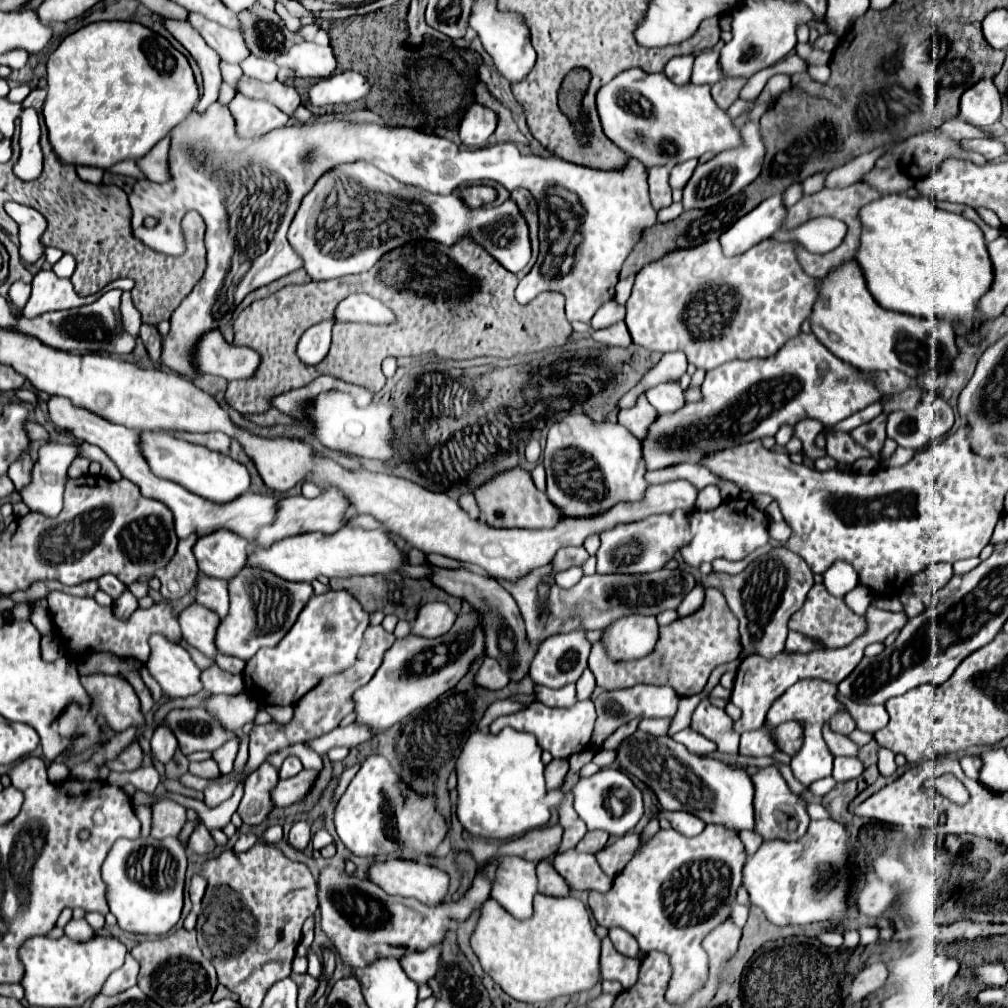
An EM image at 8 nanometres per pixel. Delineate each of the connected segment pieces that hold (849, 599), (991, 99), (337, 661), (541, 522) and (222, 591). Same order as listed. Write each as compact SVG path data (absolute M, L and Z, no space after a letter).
M857 586L855 590L851 590L845 598L845 604L849 610L855 610L855 612L865 612L869 608L869 602L871 602L871 592L865 588L865 586Z
M977 82L961 96L959 118L973 126L991 126L1001 118L1001 98L993 82Z
M329 590L327 594L311 596L287 636L277 646L257 650L257 654L247 660L243 672L247 696L257 700L259 706L297 704L323 676L337 674L355 662L367 626L369 614L347 590Z
M509 468L503 470L499 474L495 474L491 480L487 480L485 484L477 486L473 490L473 496L477 500L479 510L485 516L485 522L489 526L495 528L531 528L531 530L539 530L539 528L551 528L559 524L559 510L557 506L547 498L545 492L537 490L531 474L521 468Z
M203 576L197 580L197 594L195 602L215 610L219 616L227 614L229 610L229 594L227 594L227 580Z

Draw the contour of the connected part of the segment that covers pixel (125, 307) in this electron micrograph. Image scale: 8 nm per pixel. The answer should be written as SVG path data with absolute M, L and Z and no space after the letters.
M123 292L119 310L121 310L121 326L123 326L123 330L127 334L131 334L131 336L137 336L139 334L139 326L141 326L141 316L139 316L137 308L133 306L129 292Z

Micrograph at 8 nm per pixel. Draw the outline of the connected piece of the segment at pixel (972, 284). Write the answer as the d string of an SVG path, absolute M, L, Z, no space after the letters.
M887 194L883 198L865 204L859 210L859 220L861 220L861 236L855 260L865 274L867 288L883 308L931 320L935 318L959 320L965 326L971 326L979 320L979 314L975 312L977 308L975 302L987 292L987 286L991 286L993 274L983 232L975 222L939 210L929 198L923 196L909 198L903 194Z

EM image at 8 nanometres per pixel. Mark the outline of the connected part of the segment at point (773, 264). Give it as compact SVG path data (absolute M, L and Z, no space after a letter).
M767 238L767 240L759 242L757 246L749 248L747 252L743 252L739 256L727 258L719 250L719 242L717 240L707 240L707 242L703 242L699 246L693 246L693 248L677 248L677 250L671 250L663 258L653 260L653 262L649 262L647 266L643 266L639 270L639 274L635 276L633 292L631 292L631 296L627 300L627 316L625 316L627 322L625 324L627 324L629 334L631 334L631 338L633 338L635 344L639 344L639 346L643 346L647 350L663 352L663 354L665 352L677 352L677 350L681 350L681 352L685 352L687 360L691 364L695 364L697 368L713 370L713 368L717 368L717 366L721 366L725 362L731 362L735 358L749 360L749 358L757 358L757 356L759 358L765 358L765 356L775 354L789 338L793 338L793 336L797 336L801 332L801 324L803 324L805 318L809 318L809 312L811 312L811 306L813 306L815 300L817 300L817 280L811 278L811 276L807 276L807 274L803 274L799 262L795 258L793 244L791 242L777 242L777 240Z

